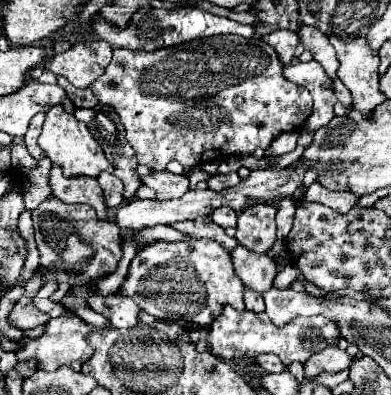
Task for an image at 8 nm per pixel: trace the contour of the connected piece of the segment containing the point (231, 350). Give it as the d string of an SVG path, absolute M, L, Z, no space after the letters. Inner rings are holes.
M225 307L223 313L211 323L211 351L221 357L223 361L231 361L237 353L275 353L285 365L291 363L305 363L313 353L319 353L327 345L337 345L339 333L333 321L325 321L325 317L297 317L297 321L291 321L289 325L277 329L271 325L267 313L237 313L235 309Z

